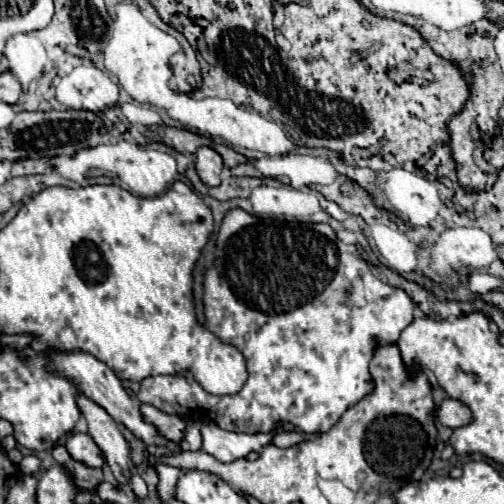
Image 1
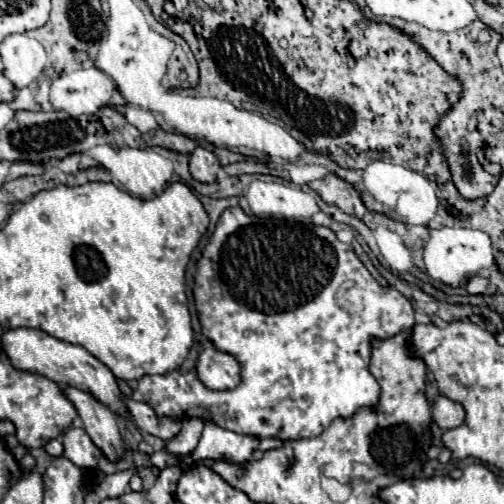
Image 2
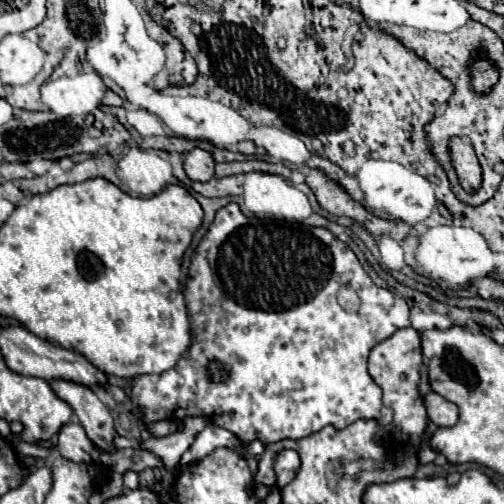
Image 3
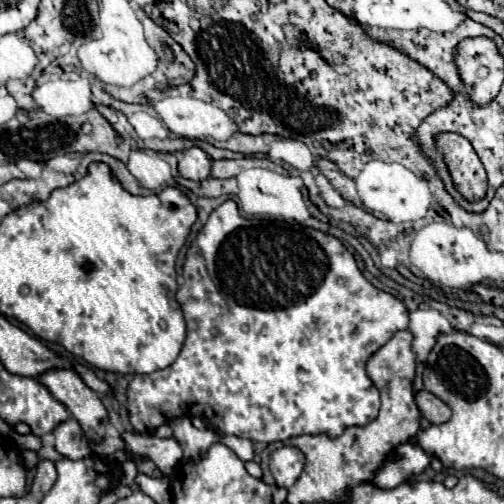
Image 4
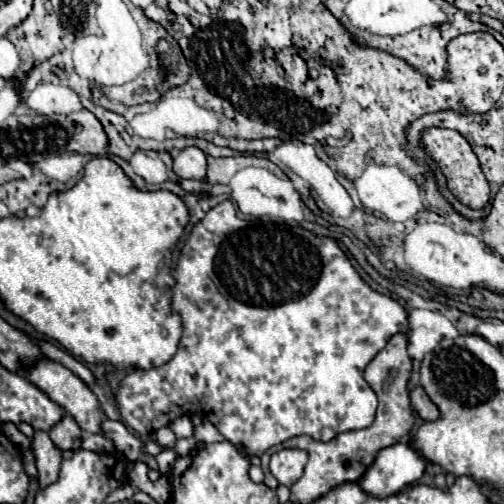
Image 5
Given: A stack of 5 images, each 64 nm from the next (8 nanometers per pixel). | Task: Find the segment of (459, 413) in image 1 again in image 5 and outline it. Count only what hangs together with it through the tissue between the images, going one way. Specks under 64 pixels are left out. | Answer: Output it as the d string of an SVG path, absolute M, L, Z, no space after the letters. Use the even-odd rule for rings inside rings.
M414 388L410 390L410 402L412 402L412 408L414 412L422 418L422 420L436 420L440 416L438 412L438 406L426 396L424 388Z

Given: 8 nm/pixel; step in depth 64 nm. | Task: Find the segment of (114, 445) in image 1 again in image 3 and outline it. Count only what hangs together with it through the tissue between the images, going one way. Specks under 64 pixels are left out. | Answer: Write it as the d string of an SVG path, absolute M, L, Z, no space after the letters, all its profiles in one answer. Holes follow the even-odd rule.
M50 380L50 386L56 392L56 396L62 398L74 410L88 438L98 448L114 452L114 420L110 416L110 410L96 396L96 392L84 384L76 384L70 380Z

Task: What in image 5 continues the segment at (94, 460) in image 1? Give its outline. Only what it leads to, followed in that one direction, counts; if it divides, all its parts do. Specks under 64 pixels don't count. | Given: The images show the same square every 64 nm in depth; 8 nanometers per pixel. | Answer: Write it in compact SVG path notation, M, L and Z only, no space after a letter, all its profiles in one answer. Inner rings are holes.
M64 414L58 424L50 428L50 438L60 450L78 450L80 448L80 428L70 414Z

